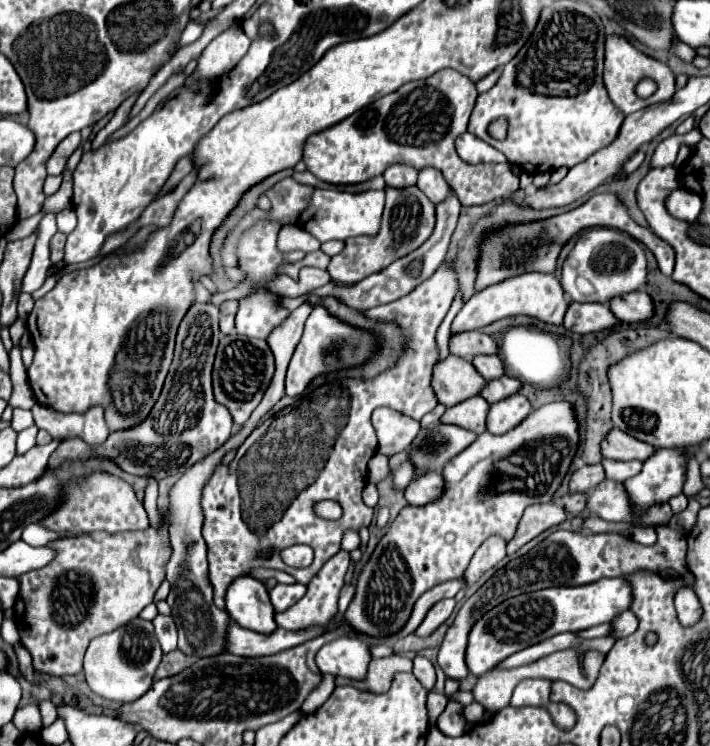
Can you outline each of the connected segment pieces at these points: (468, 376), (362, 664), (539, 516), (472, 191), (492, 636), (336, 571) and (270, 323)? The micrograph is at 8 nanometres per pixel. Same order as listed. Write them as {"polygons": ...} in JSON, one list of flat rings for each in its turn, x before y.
{"polygons":[[[453,354,435,364,431,378,435,398,443,406,455,406,461,400,479,394,483,382,483,376,479,376,471,362]],[[341,636,337,640,331,640,323,644,315,654,315,664,319,672,357,678,357,680,365,678,369,660,371,660,369,644,365,640,351,636]],[[547,502,547,504,533,504,525,510,515,536,507,542,507,554,513,554,523,544,539,536,543,530,549,530,551,526,557,526,567,520,565,506,561,502]],[[447,68,427,80,409,82,403,88,399,88,397,92,383,96,383,100,377,100,377,102,369,104,367,108,351,114,349,118,341,120,339,124,335,124,319,134,313,134,307,140,303,160,307,164,307,170,311,174,315,174,319,180,329,182,329,184,341,184,341,186,343,184,361,184,375,176,381,176,385,172,385,168,391,164,407,164,407,166,413,166,415,170,437,168,445,176,447,184,453,188,453,192,457,194,457,198,463,206,479,206,479,204,493,202,497,198,517,192,519,176,511,172,511,166,507,162,505,164,471,166,457,156,455,138,467,130,467,122,469,122,475,98,477,98,475,84,467,76]],[[601,578,585,586,559,586,521,594,505,600,487,612,471,630,467,646,467,668,481,676,503,662,507,656,547,640,561,632,579,632,603,622,611,622,631,604,631,586,623,578]],[[345,550,337,552,333,558,329,558,323,564,323,568,307,584,305,596,295,604,295,608,291,608,291,612,287,612,287,616,283,616,283,624,287,624,285,630,303,630,303,628,309,628,309,626,327,626,335,618,339,590,345,584,343,578,345,578,349,564,351,564,351,558,349,558,349,552,345,552]],[[255,292,249,298,239,300,239,312,235,316,235,330,243,336,251,338,267,338,275,324,281,324,287,318,287,310,283,310,273,294]]]}

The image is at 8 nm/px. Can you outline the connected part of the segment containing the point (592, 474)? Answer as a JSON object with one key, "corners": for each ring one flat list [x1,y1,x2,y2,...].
{"corners":[[601,464,583,466,583,468,579,468,579,470,575,470,571,474,569,490,571,492,587,492,587,490,595,488,603,480,605,480,605,476,603,476,603,466]]}

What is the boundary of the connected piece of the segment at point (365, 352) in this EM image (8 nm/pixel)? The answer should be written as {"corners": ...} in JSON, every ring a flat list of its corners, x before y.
{"corners":[[315,306,313,312,309,314,307,322,305,322,303,338,297,344,295,354,291,358,291,364,289,364,289,370,287,370,287,380,285,380,285,394,287,396,301,396,305,392,305,388,309,386,309,382,317,374,335,370,339,366,343,366,343,368,359,366,367,358,371,358,375,350,377,350,377,344,375,344,375,338,369,332,357,330,357,328,337,320,323,306]]}

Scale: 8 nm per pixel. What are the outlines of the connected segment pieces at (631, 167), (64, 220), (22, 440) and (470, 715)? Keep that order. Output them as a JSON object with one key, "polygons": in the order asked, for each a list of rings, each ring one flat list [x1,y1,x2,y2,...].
{"polygons":[[[639,150,639,152,635,152,625,164,623,164,623,172,625,174,631,174,631,172,635,172,641,164,643,164,643,160,645,160,645,154]],[[71,206,65,208,65,210,61,210,61,212,57,214,57,228,59,228,61,232,71,234,75,226,77,226,77,216,75,216,75,210,73,210]],[[31,426,31,428,27,428,27,430,23,430,23,432,17,434,17,454,25,454,29,448,35,446,37,432,39,432,39,428]],[[475,702,467,705,464,708,464,716,467,721,477,723,482,719,485,708,481,704]]]}

